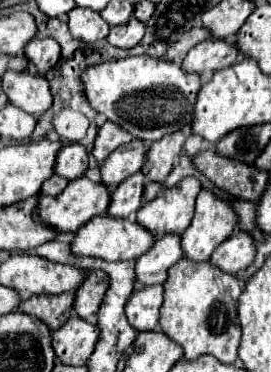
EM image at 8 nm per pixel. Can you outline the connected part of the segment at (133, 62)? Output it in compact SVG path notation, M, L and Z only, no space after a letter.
M151 55L125 57L93 65L87 73L83 73L83 83L87 99L95 111L107 115L109 121L121 125L133 137L147 143L191 125L193 107L201 89L199 73L187 73L181 65L165 57Z

